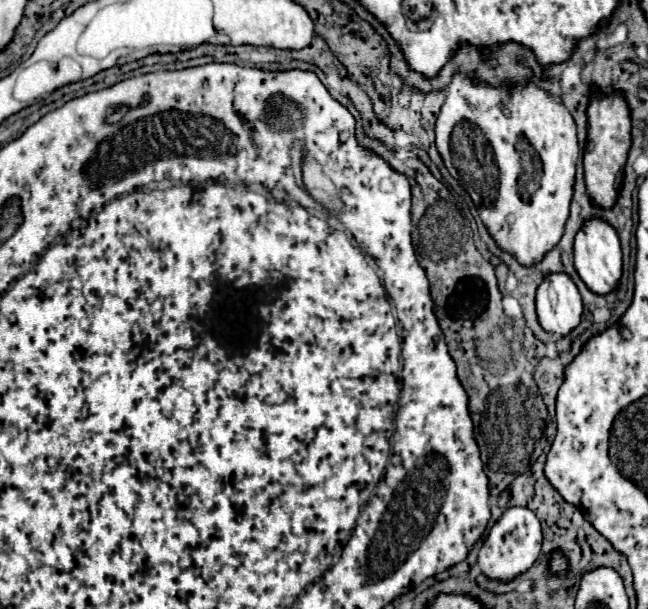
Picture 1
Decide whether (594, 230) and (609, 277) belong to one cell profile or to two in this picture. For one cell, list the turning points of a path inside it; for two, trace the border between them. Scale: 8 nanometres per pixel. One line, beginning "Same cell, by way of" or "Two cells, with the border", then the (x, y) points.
Same cell, by way of (602, 269)

